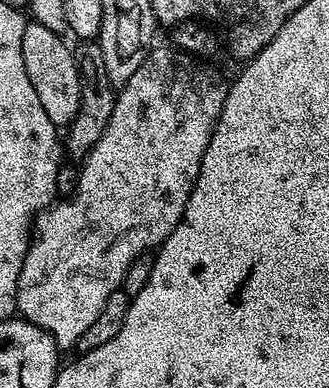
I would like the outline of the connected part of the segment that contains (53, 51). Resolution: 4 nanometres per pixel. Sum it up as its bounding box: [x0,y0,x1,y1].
[22,20,82,128]

